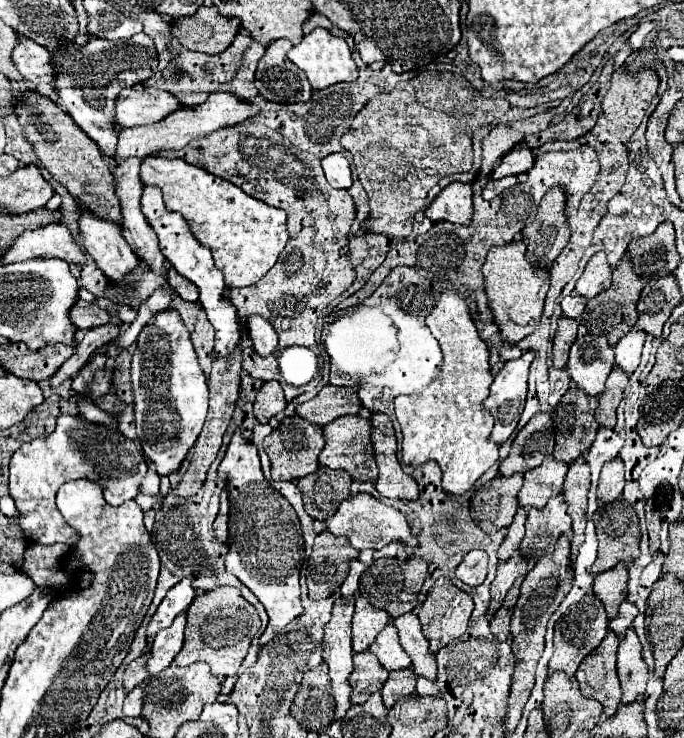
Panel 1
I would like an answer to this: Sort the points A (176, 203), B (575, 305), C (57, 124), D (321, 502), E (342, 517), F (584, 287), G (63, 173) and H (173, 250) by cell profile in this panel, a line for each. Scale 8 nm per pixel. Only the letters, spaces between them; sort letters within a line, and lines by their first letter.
A
B
C G
D
E
F
H

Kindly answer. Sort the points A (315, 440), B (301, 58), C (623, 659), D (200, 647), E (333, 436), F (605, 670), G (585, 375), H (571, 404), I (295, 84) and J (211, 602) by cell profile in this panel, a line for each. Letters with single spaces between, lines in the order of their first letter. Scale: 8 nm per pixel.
A
B
C
D J
E
F
G
H
I

